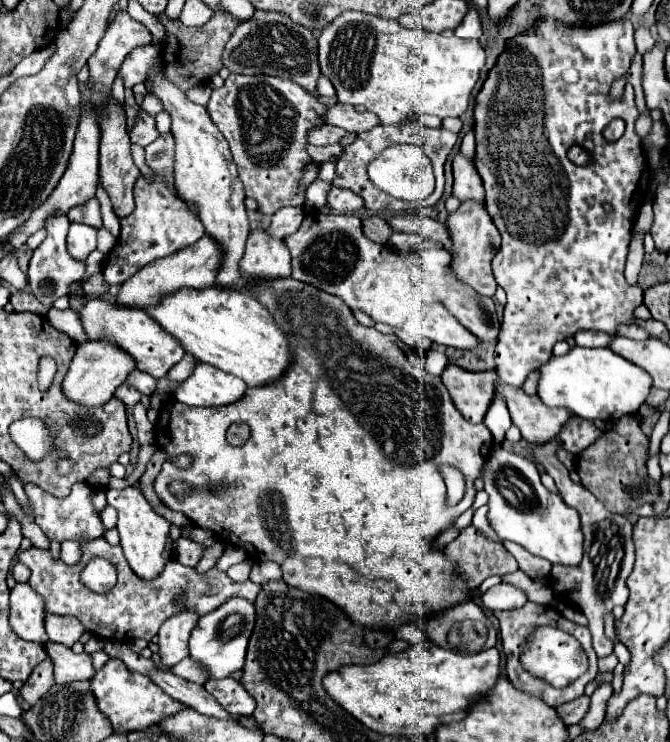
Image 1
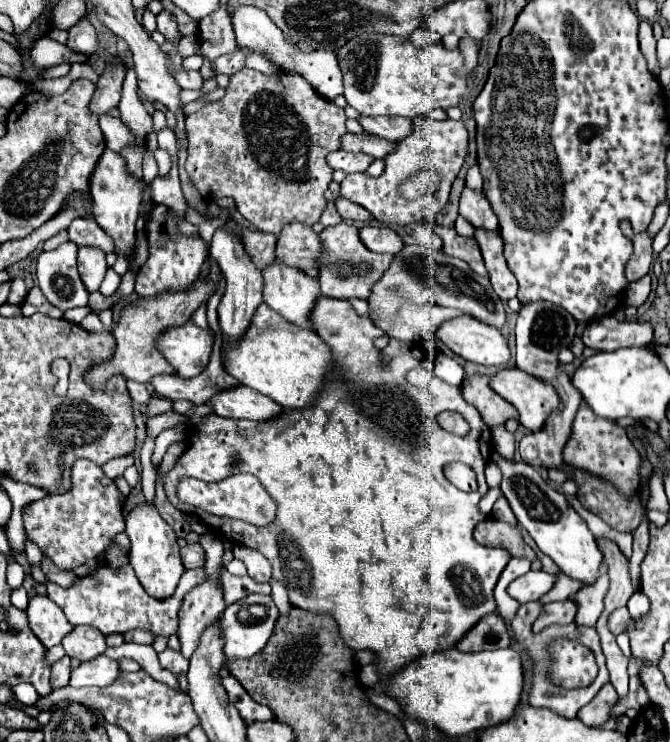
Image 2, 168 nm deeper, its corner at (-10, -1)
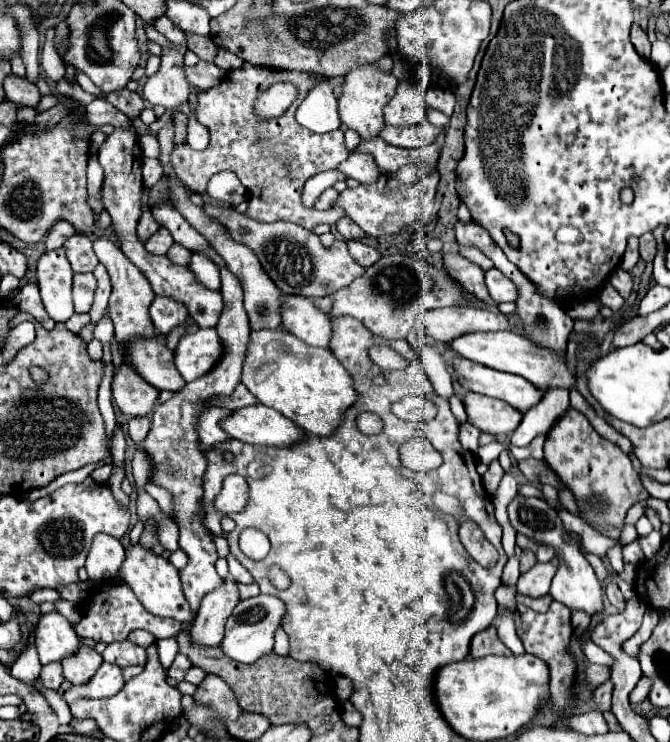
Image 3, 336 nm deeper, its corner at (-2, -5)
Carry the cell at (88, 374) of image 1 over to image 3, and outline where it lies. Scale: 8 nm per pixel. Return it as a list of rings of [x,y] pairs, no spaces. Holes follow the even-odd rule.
[[[157,335],[155,339],[135,339],[131,341],[125,361],[135,367],[135,371],[155,385],[159,391],[179,391],[185,387],[183,377],[179,377],[179,371],[173,363],[173,353],[165,347],[163,335]]]

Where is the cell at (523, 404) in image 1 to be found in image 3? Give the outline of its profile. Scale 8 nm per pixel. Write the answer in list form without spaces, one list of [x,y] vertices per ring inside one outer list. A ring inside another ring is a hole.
[[[455,357],[453,369],[463,389],[501,399],[513,405],[515,409],[519,409],[521,413],[537,405],[543,397],[543,391],[529,385],[527,379],[523,381],[523,377],[519,375],[495,371],[485,365],[477,365],[475,361],[469,361],[465,357]]]

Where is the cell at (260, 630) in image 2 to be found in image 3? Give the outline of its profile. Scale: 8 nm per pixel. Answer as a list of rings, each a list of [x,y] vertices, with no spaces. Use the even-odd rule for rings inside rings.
[[[257,595],[241,601],[235,607],[233,615],[227,619],[225,639],[221,643],[225,655],[229,655],[239,663],[255,663],[263,655],[271,653],[275,643],[275,633],[283,625],[283,617],[285,617],[285,605],[273,595]]]

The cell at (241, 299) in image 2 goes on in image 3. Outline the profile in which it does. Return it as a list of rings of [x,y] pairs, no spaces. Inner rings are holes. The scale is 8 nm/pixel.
[[[221,269],[221,295],[225,301],[225,309],[221,313],[217,333],[227,347],[223,359],[203,377],[187,383],[181,391],[177,391],[169,401],[159,403],[153,411],[153,425],[149,435],[139,443],[139,449],[147,449],[151,453],[151,461],[155,461],[155,477],[151,483],[167,489],[173,497],[173,515],[179,525],[179,545],[187,553],[189,563],[181,575],[183,583],[183,593],[191,605],[193,611],[199,609],[199,603],[205,593],[213,591],[215,587],[221,585],[221,577],[215,571],[215,561],[217,561],[217,551],[213,543],[213,535],[209,529],[203,525],[205,513],[203,513],[203,473],[207,469],[207,459],[205,451],[199,447],[199,435],[195,429],[195,423],[201,415],[203,409],[209,407],[211,399],[221,397],[221,395],[231,395],[235,387],[241,383],[241,365],[245,359],[247,343],[249,343],[249,317],[243,309],[243,289],[237,281],[237,277],[229,269]]]

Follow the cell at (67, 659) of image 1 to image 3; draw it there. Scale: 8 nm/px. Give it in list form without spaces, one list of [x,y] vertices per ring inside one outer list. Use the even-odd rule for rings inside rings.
[[[103,663],[99,667],[99,671],[95,673],[95,677],[81,687],[71,687],[69,691],[63,693],[63,699],[67,703],[79,699],[79,697],[87,697],[87,699],[103,699],[103,697],[113,697],[115,693],[119,693],[125,685],[121,667],[111,665],[111,663]]]

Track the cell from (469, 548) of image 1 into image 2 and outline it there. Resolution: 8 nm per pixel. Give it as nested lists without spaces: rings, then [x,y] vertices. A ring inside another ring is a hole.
[[[487,519],[487,523],[479,523],[473,531],[473,539],[485,547],[503,547],[505,551],[509,551],[511,557],[517,559],[527,559],[531,563],[537,559],[533,549],[521,539],[519,529],[497,519]]]

